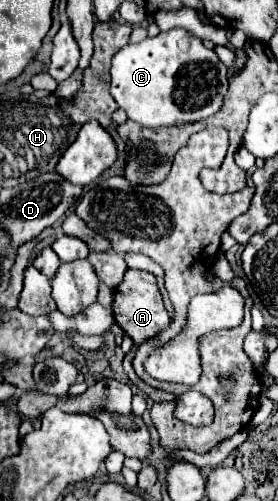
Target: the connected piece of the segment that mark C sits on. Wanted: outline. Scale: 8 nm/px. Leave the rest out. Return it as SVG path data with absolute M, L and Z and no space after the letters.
M182 28L160 32L156 38L146 38L140 44L124 46L112 58L110 76L112 76L112 84L110 84L112 96L118 102L118 106L128 114L130 120L148 128L178 126L178 124L206 120L222 108L226 88L228 88L228 70L216 56L216 52L204 48L202 40L198 40L196 36L188 34Z

